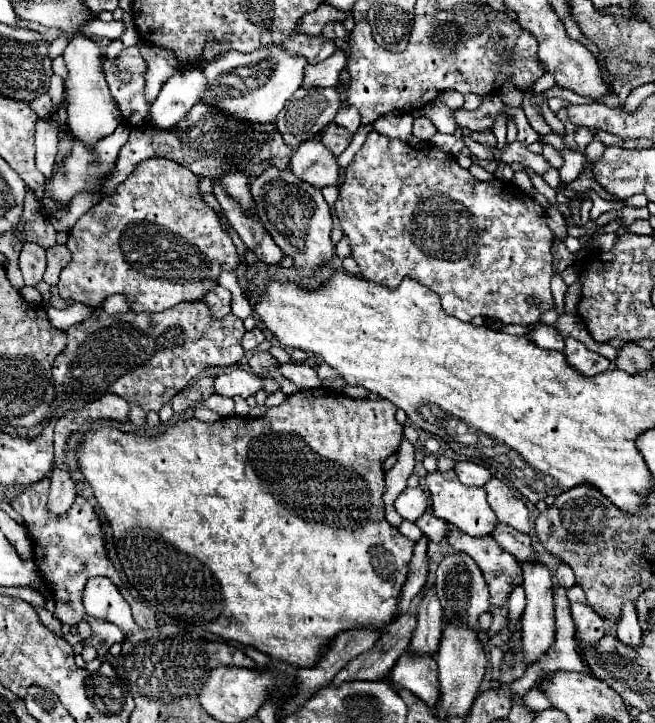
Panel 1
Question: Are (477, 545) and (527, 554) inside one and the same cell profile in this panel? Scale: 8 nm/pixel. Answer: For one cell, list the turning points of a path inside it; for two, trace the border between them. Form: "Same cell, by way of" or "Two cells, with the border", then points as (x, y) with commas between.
Two cells, with the border (491, 535), (493, 540), (505, 552), (512, 554), (520, 563)

